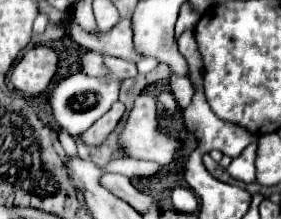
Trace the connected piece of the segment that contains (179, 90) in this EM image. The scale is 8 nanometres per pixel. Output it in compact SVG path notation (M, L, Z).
M171 72L169 84L171 84L171 92L173 92L177 104L179 104L181 108L189 106L191 98L193 98L193 86L191 86L191 82L189 82L187 78L179 78L179 74Z

